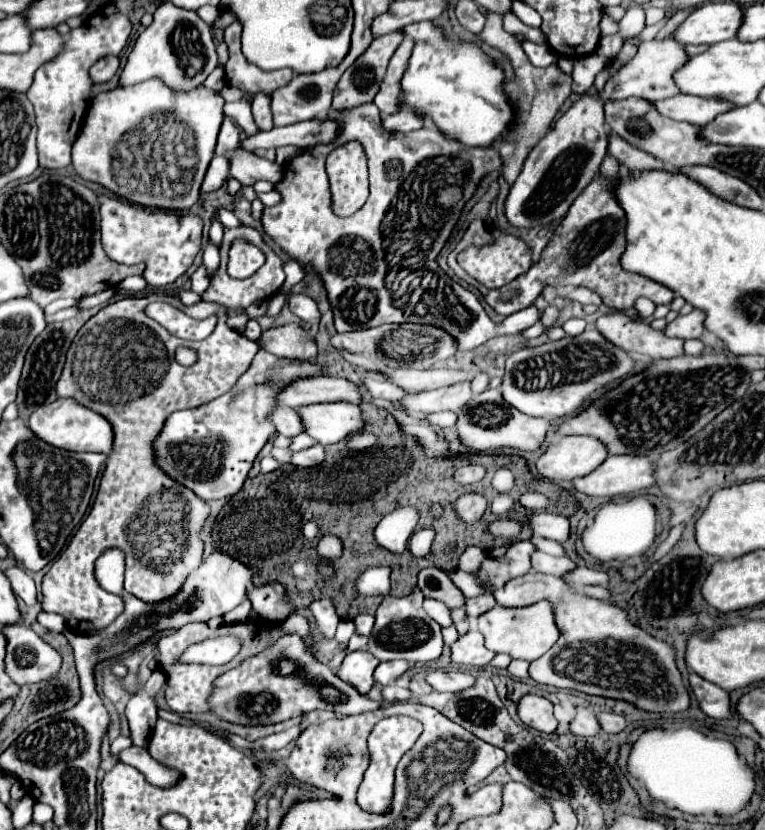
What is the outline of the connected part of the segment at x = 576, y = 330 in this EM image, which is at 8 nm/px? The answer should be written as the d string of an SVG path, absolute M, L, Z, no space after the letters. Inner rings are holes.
M571 318L571 320L563 322L563 330L567 332L569 336L577 336L577 334L581 334L581 332L585 330L585 326L587 326L587 322L581 320L581 318Z

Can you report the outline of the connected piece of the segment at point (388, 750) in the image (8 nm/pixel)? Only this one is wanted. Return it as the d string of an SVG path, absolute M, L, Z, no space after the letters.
M407 716L385 718L373 728L373 732L369 734L371 764L369 764L369 768L365 772L365 778L363 778L363 782L359 786L359 794L357 794L357 802L359 802L359 806L363 810L367 810L371 814L383 814L383 812L387 812L391 808L397 762L415 744L419 734L421 734L421 724L415 718L407 718Z

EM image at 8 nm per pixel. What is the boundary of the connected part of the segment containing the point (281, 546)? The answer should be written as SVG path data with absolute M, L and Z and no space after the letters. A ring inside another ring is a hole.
M363 402L361 404L361 410L363 410L363 418L367 420L367 432L375 434L379 438L379 442L369 448L369 450L361 450L361 452L349 452L347 450L347 442L339 442L339 444L331 444L325 448L327 452L327 474L325 474L325 468L323 466L315 466L315 468L295 468L295 470L275 470L271 474L267 474L267 478L263 474L259 474L257 478L253 480L247 480L247 484L241 488L239 494L233 496L231 500L231 508L233 512L227 514L227 508L219 514L213 530L219 532L221 536L221 548L223 552L227 552L229 556L235 556L237 560L245 562L251 570L255 570L255 574L259 574L261 578L255 578L255 584L265 584L265 582L271 582L271 580L279 580L287 590L289 590L289 596L295 604L295 608L307 608L313 600L319 600L319 598L331 598L337 606L337 614L341 620L353 620L357 614L373 614L377 610L377 606L381 604L381 598L363 598L355 592L353 584L355 580L367 570L367 568L373 568L373 566L393 566L393 582L391 582L391 594L393 596L407 596L413 592L413 588L417 586L417 574L419 574L419 560L411 556L409 550L401 552L401 554L393 554L389 552L387 548L379 546L375 536L373 536L373 530L377 526L377 522L389 514L391 510L395 510L397 506L403 506L403 504L411 504L419 510L421 514L421 528L433 528L437 532L435 540L433 540L433 546L431 546L431 556L425 558L429 560L429 566L437 566L445 572L451 572L457 568L457 560L463 552L463 548L467 546L481 546L485 550L493 550L493 548L499 548L503 544L507 544L505 540L501 538L493 538L489 532L487 532L487 524L495 518L493 514L485 514L481 520L473 522L473 524L467 524L463 522L461 518L455 516L455 510L453 510L453 502L463 494L463 492L469 492L469 490L477 490L477 492L487 492L489 490L489 484L491 484L491 478L495 474L497 468L509 468L513 474L531 474L529 468L527 468L527 462L523 456L503 456L503 454L495 454L495 456L485 456L485 454L453 454L449 452L449 456L445 458L431 458L425 454L423 446L417 442L415 436L411 434L403 434L397 420L385 410L385 408L379 408L375 404L369 404L369 402ZM461 462L473 462L473 464L483 464L485 470L487 470L487 476L483 478L483 482L475 484L475 486L461 486L453 480L453 472L455 468L461 466ZM431 504L441 504L443 506L443 514L441 518L435 518L431 514ZM307 520L315 520L321 528L321 534L337 534L343 544L345 544L345 560L337 560L335 562L335 580L327 580L319 574L319 562L317 562L317 552L315 552L315 546L317 546L317 540L313 542L307 542L303 538L303 526L307 524ZM447 542L455 542L457 544L457 552L455 554L445 554L443 548Z

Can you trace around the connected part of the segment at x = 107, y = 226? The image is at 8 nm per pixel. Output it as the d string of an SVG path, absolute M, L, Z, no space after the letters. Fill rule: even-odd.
M99 196L99 202L101 202L103 248L111 260L127 266L145 262L147 268L143 276L153 288L171 284L189 270L195 254L201 248L203 220L199 216L185 212L177 214L167 210L149 210L137 204L131 206L125 200L109 196Z

